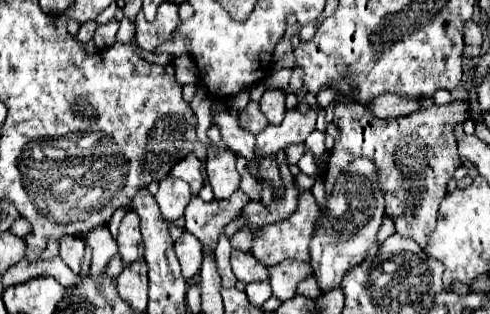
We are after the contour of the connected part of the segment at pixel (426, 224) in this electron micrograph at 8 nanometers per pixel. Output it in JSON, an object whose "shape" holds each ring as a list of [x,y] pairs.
{"shape":[[[356,101],[334,103],[334,125],[340,129],[340,137],[334,145],[332,157],[326,165],[326,189],[334,187],[338,173],[356,157],[370,157],[380,167],[380,185],[386,199],[386,215],[396,223],[396,233],[414,239],[420,247],[426,247],[428,237],[436,227],[436,211],[446,197],[446,185],[452,179],[458,165],[462,165],[456,153],[454,127],[466,121],[468,103],[452,101],[450,105],[432,105],[424,111],[398,119],[378,119]]]}

